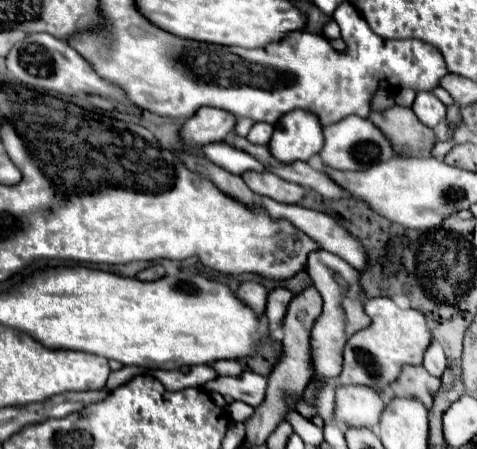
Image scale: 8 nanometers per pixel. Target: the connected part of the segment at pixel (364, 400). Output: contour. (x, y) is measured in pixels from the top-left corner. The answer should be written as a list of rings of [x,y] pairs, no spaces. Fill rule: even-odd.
[[[338,386],[336,388],[336,422],[340,426],[374,428],[384,410],[384,402],[376,388]]]

